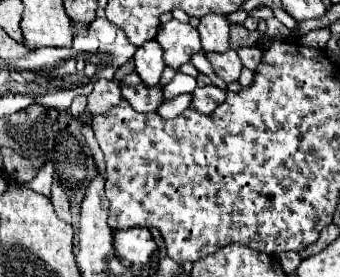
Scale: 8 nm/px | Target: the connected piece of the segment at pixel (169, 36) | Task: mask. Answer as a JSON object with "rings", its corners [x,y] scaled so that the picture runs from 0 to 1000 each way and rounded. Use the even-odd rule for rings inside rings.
{"rings":[[[500,72],[471,87],[459,144],[482,173],[482,217],[506,245],[529,245],[529,231],[559,224],[559,202],[594,181],[582,152],[582,108],[565,87],[535,87],[524,72]]]}

